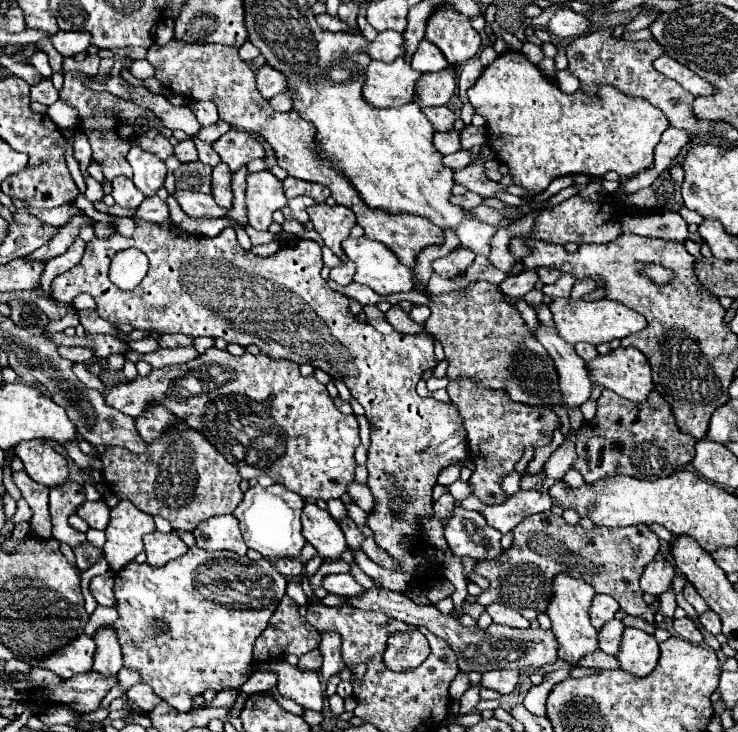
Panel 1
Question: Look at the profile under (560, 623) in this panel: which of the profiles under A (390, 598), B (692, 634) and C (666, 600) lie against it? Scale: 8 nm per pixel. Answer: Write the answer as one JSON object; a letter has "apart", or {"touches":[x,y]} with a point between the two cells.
{"A":{"touches":[556,642]},"B":"apart","C":"apart"}

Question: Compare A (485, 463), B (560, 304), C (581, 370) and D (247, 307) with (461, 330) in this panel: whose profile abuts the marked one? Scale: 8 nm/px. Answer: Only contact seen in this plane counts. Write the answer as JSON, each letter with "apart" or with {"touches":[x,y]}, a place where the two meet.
{"A":{"touches":[500,388]},"B":"apart","C":{"touches":[553,365]},"D":{"touches":[429,333]}}

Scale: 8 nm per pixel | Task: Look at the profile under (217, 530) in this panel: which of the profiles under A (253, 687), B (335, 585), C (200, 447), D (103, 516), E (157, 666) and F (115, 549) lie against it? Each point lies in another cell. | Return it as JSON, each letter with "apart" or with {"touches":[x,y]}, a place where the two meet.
{"A":"apart","B":"apart","C":{"touches":[211,517]},"D":"apart","E":{"touches":[219,550]},"F":"apart"}

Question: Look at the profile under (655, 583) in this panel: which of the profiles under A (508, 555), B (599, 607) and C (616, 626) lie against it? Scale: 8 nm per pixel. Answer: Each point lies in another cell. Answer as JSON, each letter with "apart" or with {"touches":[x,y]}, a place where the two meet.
{"A":{"touches":[640,576]},"B":"apart","C":"apart"}

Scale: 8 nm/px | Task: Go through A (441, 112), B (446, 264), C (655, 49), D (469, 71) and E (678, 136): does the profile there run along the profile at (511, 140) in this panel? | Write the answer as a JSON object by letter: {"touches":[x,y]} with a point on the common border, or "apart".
{"A":"apart","B":"apart","C":{"touches":[628,95]},"D":{"touches":[472,84]},"E":{"touches":[656,145]}}

